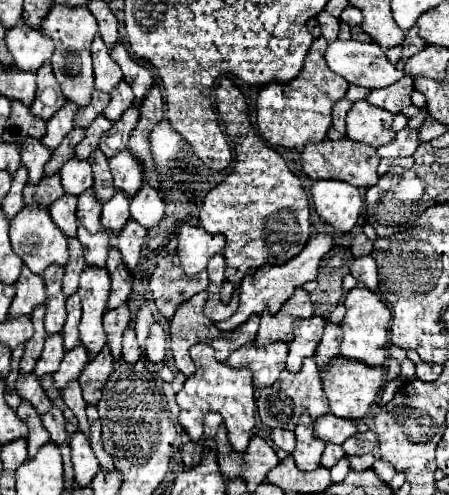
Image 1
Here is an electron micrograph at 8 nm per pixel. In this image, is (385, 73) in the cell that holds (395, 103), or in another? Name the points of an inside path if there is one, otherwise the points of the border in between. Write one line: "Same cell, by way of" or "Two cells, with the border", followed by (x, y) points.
Two cells, with the border (370, 90), (380, 89), (392, 85), (393, 83), (399, 81), (399, 79), (403, 77), (404, 73)

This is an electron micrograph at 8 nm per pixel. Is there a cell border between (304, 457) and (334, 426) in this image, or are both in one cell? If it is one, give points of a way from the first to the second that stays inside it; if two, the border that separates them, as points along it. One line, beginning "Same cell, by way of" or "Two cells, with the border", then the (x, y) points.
Two cells, with the border (314, 420), (315, 435), (319, 437), (319, 439), (325, 441), (326, 444)

